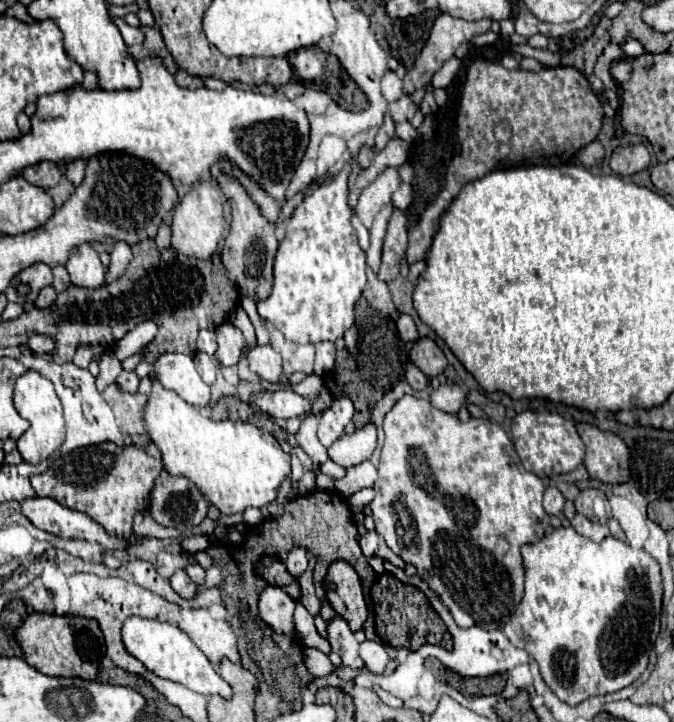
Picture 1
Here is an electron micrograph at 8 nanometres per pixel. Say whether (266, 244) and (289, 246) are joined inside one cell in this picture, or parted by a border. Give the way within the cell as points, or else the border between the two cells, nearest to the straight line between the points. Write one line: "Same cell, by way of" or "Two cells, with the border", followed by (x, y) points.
Two cells, with the border (257, 302), (267, 300), (269, 294), (271, 294), (272, 292), (274, 280), (273, 267), (275, 256), (277, 255), (279, 238)

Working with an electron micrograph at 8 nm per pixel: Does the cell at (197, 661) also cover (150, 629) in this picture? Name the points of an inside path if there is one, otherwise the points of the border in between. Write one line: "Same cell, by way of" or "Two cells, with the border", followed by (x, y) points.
Same cell, by way of (171, 634)

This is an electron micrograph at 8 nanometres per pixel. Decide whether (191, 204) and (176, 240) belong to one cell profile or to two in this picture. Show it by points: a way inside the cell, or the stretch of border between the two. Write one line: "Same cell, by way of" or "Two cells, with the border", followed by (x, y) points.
Same cell, by way of (181, 222)

